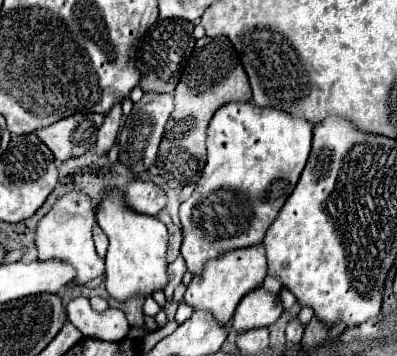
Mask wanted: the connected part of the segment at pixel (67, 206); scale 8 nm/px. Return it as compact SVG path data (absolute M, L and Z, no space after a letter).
M71 190L61 196L53 208L41 218L35 228L35 246L39 252L39 260L65 260L71 262L77 270L75 284L83 286L85 282L105 274L105 260L97 256L93 246L93 226L95 226L95 210L91 198L85 192Z

